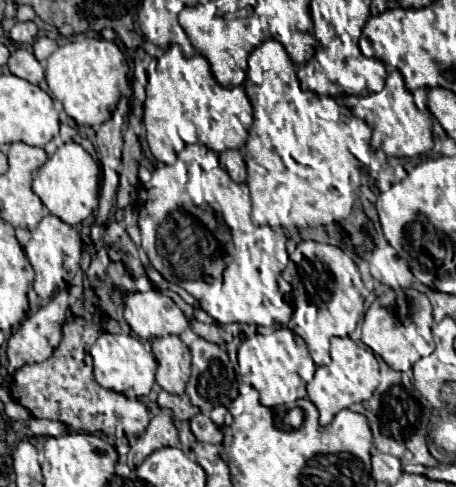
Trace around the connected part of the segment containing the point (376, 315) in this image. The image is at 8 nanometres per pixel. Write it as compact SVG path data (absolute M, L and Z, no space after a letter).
M394 291L385 293L377 297L375 302L369 306L369 310L365 312L365 320L363 320L363 344L367 344L375 354L379 354L389 368L393 370L411 370L413 364L422 357L429 356L435 349L435 343L431 328L417 328L413 320L407 321L410 324L404 324L398 319L393 311L381 306L382 303L394 303Z

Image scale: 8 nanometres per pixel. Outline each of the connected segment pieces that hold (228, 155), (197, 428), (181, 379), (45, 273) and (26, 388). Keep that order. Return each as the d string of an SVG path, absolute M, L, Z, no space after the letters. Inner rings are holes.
M225 150L219 154L219 160L225 166L225 170L229 172L229 176L233 180L237 180L237 184L245 182L247 170L245 170L245 161L239 150Z
M199 412L197 416L193 416L193 420L189 420L191 424L191 432L195 434L195 438L199 442L211 442L211 444L219 444L223 440L221 430L211 422L211 418L203 412Z
M179 336L153 338L151 346L157 360L157 384L171 394L183 394L191 376L189 348Z
M52 214L42 218L33 232L25 254L35 270L33 288L41 298L51 298L57 290L81 285L84 272L80 267L84 243L79 232ZM65 276L65 278L63 278Z
M69 318L63 324L63 340L59 348L53 352L51 358L39 364L25 364L19 368L13 376L13 386L11 386L11 396L25 406L35 418L47 418L47 420L61 420L69 426L69 430L75 432L105 432L107 436L127 437L139 436L145 432L149 424L149 410L147 406L139 400L130 400L117 392L101 388L95 378L93 378L93 358L89 356L87 350L83 350L83 336L81 336L83 326L77 324L73 318Z

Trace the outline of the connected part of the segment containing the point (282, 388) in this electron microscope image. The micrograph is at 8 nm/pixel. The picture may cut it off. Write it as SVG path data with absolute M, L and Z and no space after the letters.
M279 327L269 334L257 332L246 338L239 348L239 368L249 370L247 382L257 388L263 406L290 406L306 397L306 386L315 374L315 362L306 343L287 327Z

